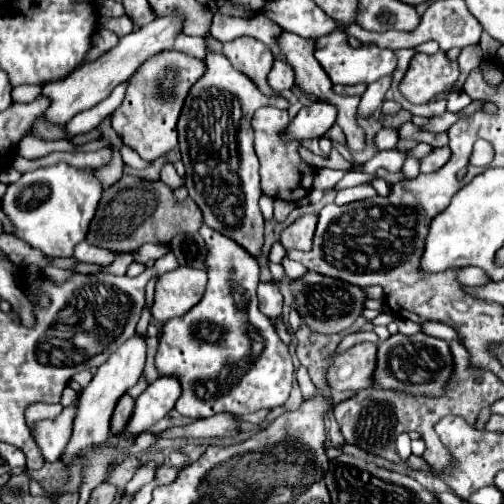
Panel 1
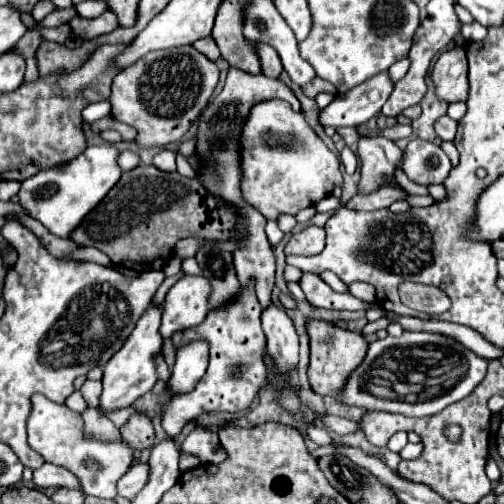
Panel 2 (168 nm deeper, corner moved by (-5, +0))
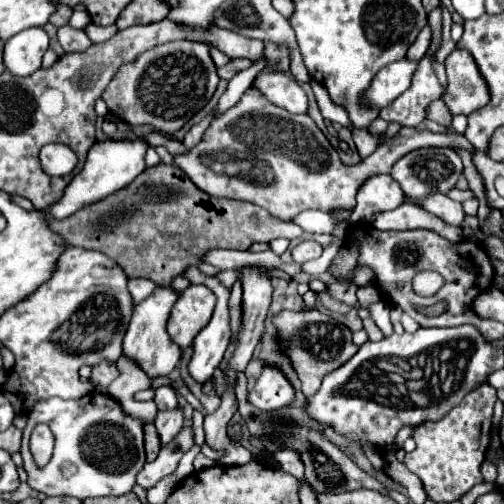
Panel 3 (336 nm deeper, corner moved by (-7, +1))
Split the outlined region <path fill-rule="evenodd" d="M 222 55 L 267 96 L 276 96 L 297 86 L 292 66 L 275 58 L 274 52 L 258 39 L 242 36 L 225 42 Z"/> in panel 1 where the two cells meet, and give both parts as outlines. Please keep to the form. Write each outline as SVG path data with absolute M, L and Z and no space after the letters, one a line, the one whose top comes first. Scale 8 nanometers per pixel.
M249 36L238 37L223 44L222 55L229 59L233 68L252 79L261 93L267 96L278 95L268 82L275 56L265 42Z
M275 58L273 69L268 76L269 86L281 94L282 91L295 89L297 86L294 79L294 69L290 64L287 64L280 59Z

